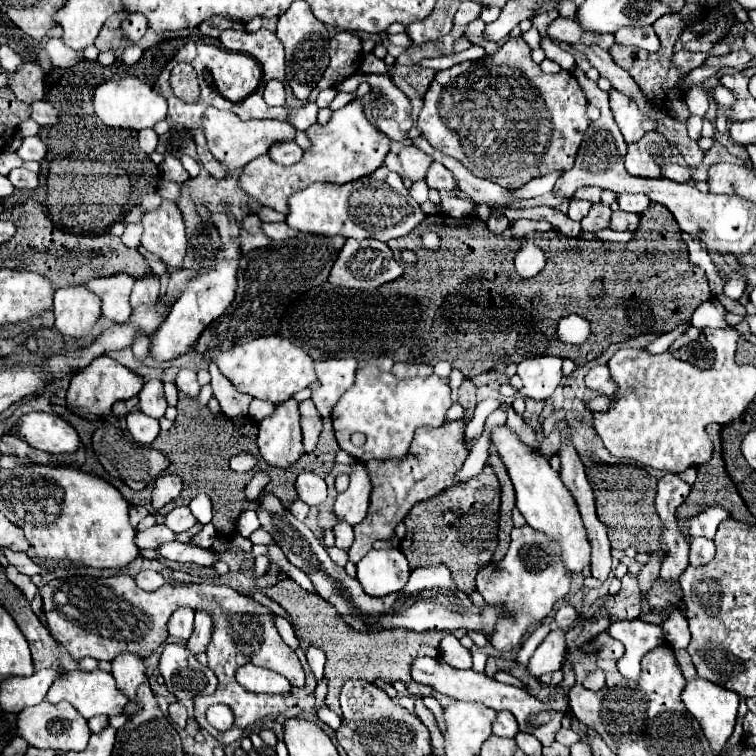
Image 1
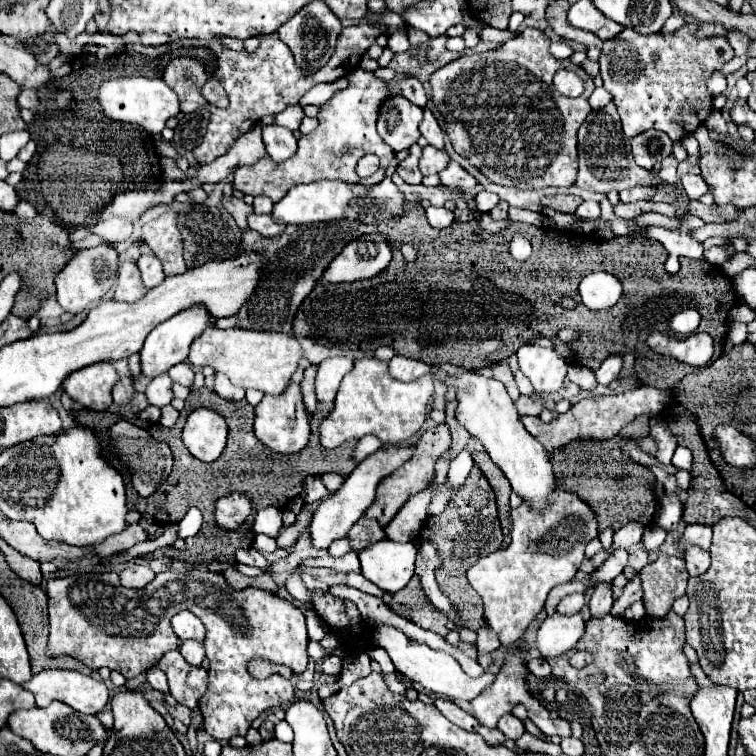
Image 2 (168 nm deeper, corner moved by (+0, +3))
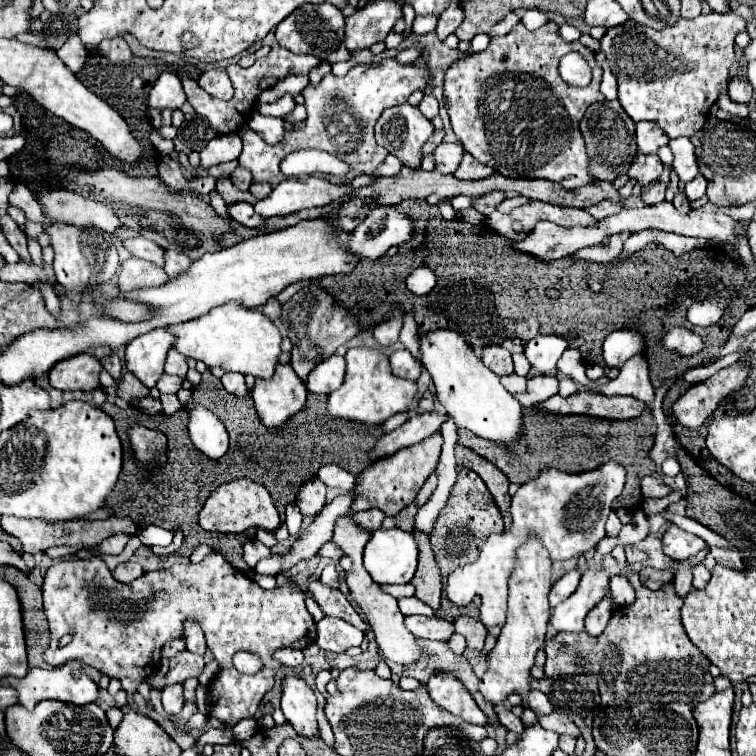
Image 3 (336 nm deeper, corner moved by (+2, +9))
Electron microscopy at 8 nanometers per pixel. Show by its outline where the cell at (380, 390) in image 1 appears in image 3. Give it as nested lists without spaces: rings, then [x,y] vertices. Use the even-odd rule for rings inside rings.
[[[349,348],[345,354],[345,362],[347,362],[345,382],[341,384],[341,388],[329,394],[327,410],[331,416],[357,420],[363,424],[383,424],[393,414],[411,410],[417,384],[393,376],[389,370],[389,358],[383,352],[371,348]]]

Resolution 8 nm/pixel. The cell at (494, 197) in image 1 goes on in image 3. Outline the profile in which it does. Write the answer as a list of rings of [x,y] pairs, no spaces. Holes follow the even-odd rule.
[[[425,94],[423,96],[423,100],[421,100],[421,104],[419,104],[419,110],[423,112],[423,116],[425,118],[433,118],[435,114],[437,114],[437,100],[435,100],[435,96],[431,96],[431,94]]]

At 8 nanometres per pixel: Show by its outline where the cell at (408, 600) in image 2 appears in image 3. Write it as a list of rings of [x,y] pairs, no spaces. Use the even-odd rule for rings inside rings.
[[[413,530],[413,534],[419,544],[419,568],[411,584],[415,586],[415,596],[427,606],[431,606],[433,610],[437,610],[441,604],[441,574],[437,568],[429,538],[419,530]]]

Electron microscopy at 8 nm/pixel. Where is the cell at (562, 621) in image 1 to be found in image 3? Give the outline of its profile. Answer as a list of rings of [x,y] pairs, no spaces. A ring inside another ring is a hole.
[[[575,566],[575,568],[567,570],[567,572],[553,584],[551,594],[549,594],[549,604],[551,604],[551,608],[555,608],[559,602],[563,602],[565,598],[569,598],[569,596],[577,590],[579,578],[581,578],[581,572],[579,572],[579,568]]]

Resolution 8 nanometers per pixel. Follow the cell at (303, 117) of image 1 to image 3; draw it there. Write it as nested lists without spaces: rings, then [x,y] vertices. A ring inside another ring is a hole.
[[[283,94],[279,100],[271,102],[271,104],[259,104],[259,112],[267,114],[267,116],[279,116],[283,118],[285,114],[289,114],[295,108],[295,100],[291,94]]]

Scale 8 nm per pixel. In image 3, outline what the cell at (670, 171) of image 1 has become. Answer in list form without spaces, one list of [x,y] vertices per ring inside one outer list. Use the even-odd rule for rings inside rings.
[[[697,174],[691,182],[685,184],[685,196],[693,202],[705,196],[705,188],[707,188],[707,180],[703,178],[703,174]]]

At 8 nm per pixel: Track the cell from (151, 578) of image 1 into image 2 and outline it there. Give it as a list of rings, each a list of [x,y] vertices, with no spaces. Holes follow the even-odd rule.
[[[133,564],[133,566],[125,568],[119,574],[119,578],[121,578],[121,584],[123,586],[141,590],[141,588],[145,588],[155,578],[155,572],[149,566],[145,566],[145,564]]]

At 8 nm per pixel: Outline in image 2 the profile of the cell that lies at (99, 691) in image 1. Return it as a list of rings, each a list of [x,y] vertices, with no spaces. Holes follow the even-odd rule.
[[[43,670],[33,676],[25,688],[35,694],[37,706],[41,708],[53,700],[61,700],[81,714],[97,714],[109,704],[109,690],[103,680],[73,670]]]

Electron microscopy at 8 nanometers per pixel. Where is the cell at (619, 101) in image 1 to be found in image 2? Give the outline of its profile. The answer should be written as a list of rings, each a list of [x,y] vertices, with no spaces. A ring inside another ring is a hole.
[[[683,24],[671,34],[643,36],[633,28],[625,28],[603,44],[599,58],[603,86],[613,94],[627,138],[655,128],[677,142],[705,122],[713,100],[705,90],[705,78],[735,54],[725,38],[697,40],[695,30],[697,24]]]

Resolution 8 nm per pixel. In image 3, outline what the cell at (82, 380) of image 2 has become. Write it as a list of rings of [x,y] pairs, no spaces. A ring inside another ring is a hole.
[[[83,352],[61,360],[47,372],[49,384],[57,390],[93,390],[99,386],[101,362]]]

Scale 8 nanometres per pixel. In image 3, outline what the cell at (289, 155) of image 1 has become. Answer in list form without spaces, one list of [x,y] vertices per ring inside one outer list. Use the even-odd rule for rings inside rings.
[[[257,110],[251,112],[249,116],[249,126],[253,132],[257,132],[265,142],[269,144],[277,144],[283,134],[285,134],[285,128],[283,128],[283,120],[281,118],[273,118],[273,116],[263,116],[259,114]]]

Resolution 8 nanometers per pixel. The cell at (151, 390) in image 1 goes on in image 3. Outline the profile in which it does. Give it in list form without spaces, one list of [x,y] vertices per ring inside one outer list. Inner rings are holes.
[[[163,374],[157,382],[157,388],[159,392],[163,394],[175,394],[183,384],[183,378],[177,378],[177,376],[169,376],[169,374]]]

